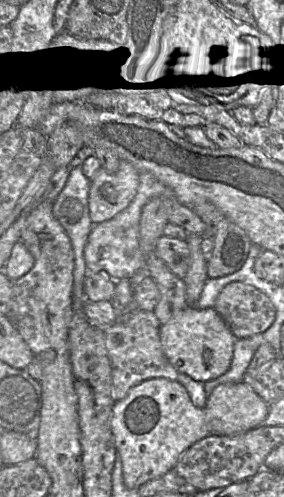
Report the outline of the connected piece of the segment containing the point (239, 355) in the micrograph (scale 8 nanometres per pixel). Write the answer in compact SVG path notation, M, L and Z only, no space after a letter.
M247 338L237 339L234 343L232 362L228 371L218 378L204 383L206 397L220 384L243 382L253 355L254 351L248 346Z

